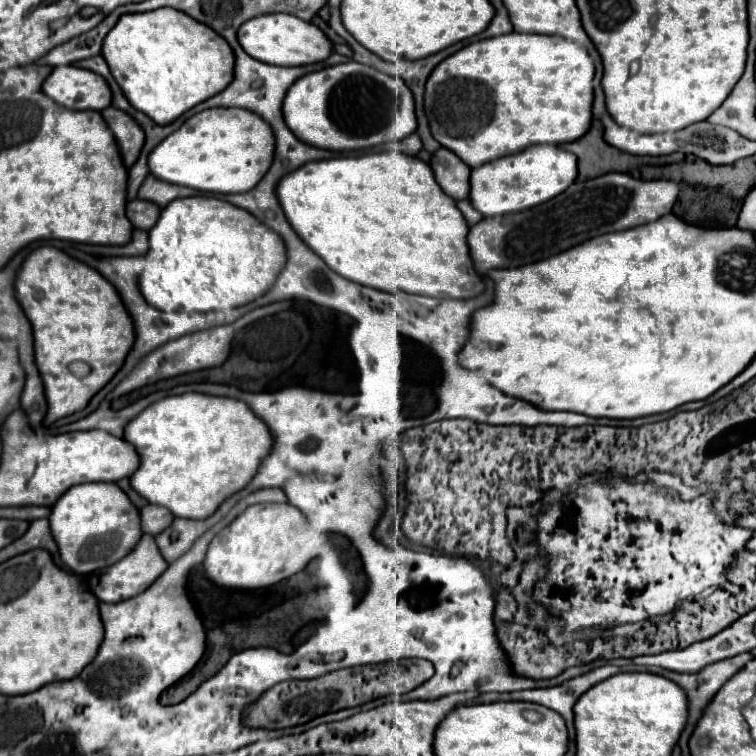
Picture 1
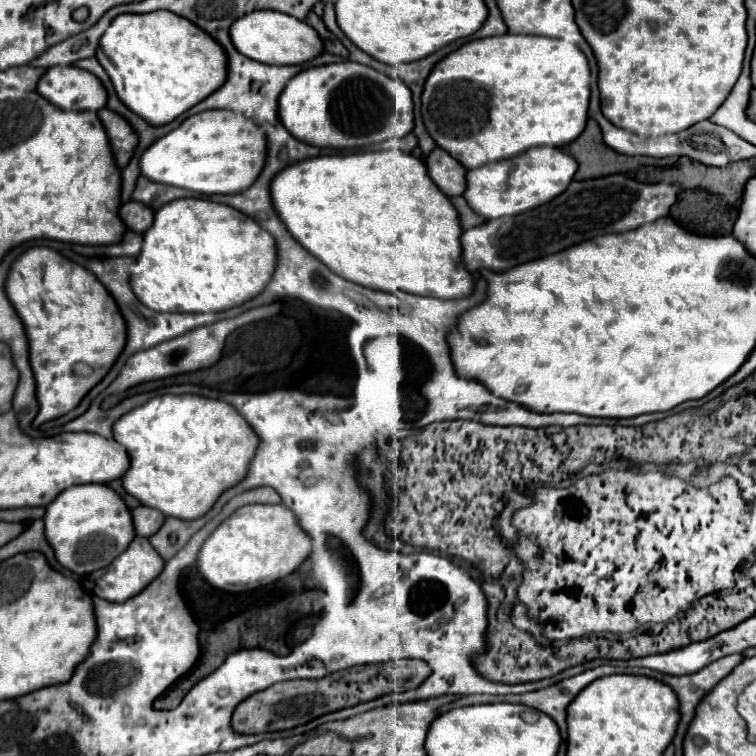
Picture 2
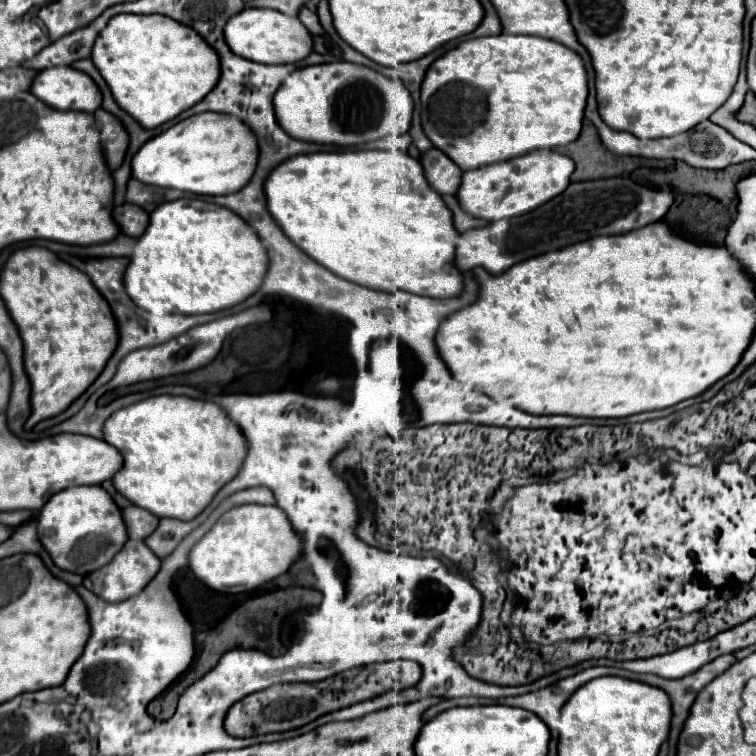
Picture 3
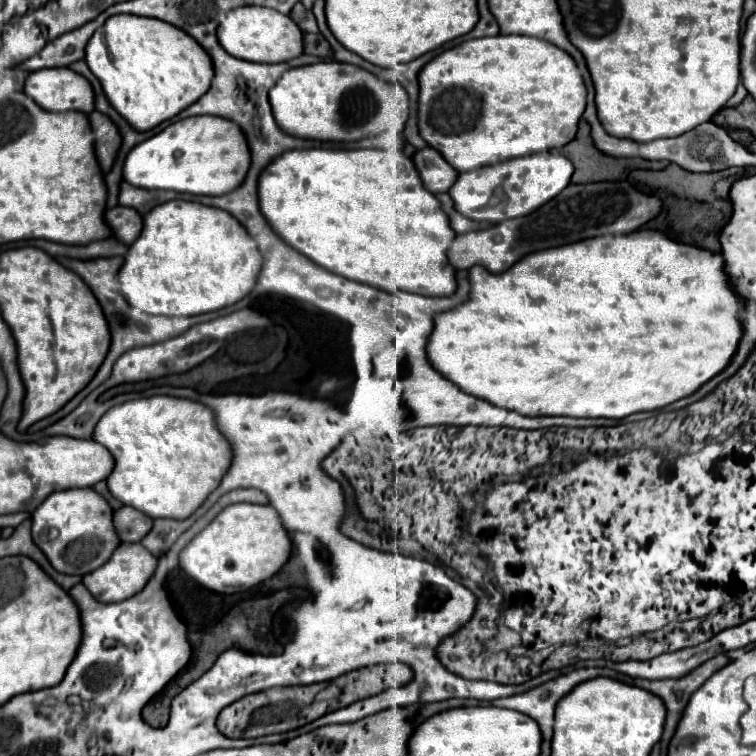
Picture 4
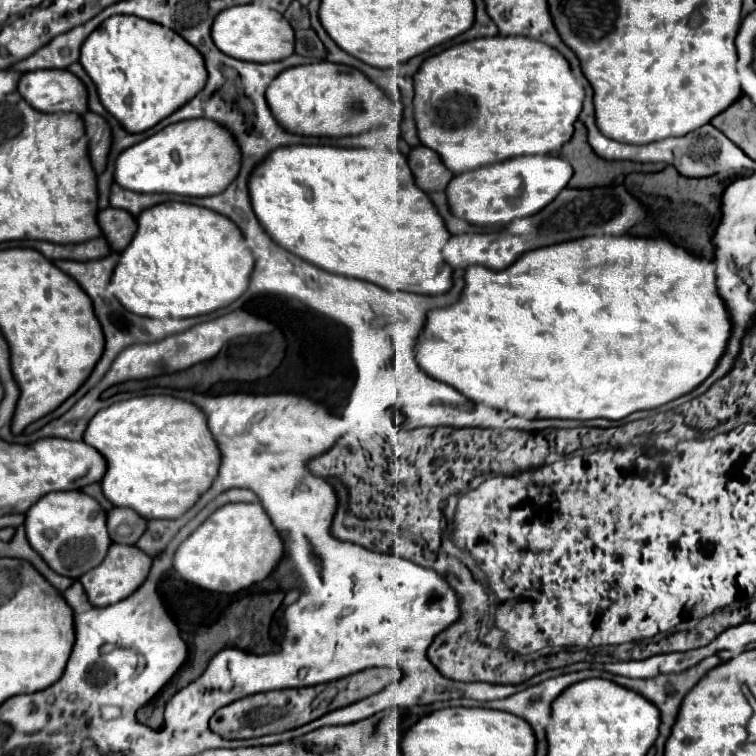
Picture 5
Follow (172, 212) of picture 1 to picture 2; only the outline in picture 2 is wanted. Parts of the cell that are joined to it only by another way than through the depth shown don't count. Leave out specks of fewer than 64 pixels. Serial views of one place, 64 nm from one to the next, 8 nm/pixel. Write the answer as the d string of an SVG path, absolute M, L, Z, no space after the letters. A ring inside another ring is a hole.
M182 198L156 210L154 224L144 232L142 250L136 256L130 288L132 294L154 312L222 312L258 296L264 290L264 284L268 284L274 264L274 240L260 230L252 218L226 204L202 198Z

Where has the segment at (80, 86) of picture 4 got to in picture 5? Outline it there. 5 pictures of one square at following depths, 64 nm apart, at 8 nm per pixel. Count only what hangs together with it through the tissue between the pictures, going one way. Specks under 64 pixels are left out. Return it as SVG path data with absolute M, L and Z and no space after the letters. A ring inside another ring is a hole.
M36 70L22 74L18 94L40 112L84 114L86 88L68 70Z

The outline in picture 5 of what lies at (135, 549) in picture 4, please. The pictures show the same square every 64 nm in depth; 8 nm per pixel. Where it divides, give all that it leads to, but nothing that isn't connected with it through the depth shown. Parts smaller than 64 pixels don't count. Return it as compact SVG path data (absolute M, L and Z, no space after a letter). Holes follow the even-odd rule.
M112 544L106 558L102 560L102 564L98 568L92 568L84 576L80 576L80 584L84 586L88 602L92 606L110 606L110 604L120 602L122 598L130 596L130 592L136 590L144 582L144 578L148 576L150 564L152 564L152 558L144 552L140 552L140 548Z

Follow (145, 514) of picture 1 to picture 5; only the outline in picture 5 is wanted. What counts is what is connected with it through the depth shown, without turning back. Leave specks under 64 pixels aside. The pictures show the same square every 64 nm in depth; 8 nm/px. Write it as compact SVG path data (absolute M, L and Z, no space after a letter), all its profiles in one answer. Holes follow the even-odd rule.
M112 508L108 512L106 524L112 542L118 544L136 544L146 528L146 520L128 508Z

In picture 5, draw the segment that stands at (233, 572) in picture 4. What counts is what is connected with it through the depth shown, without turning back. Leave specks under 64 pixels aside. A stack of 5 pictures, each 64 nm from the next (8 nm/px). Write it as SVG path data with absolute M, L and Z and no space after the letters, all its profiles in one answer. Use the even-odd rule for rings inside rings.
M226 504L212 512L174 552L172 568L190 584L212 592L238 592L264 580L282 558L282 540L258 504Z

